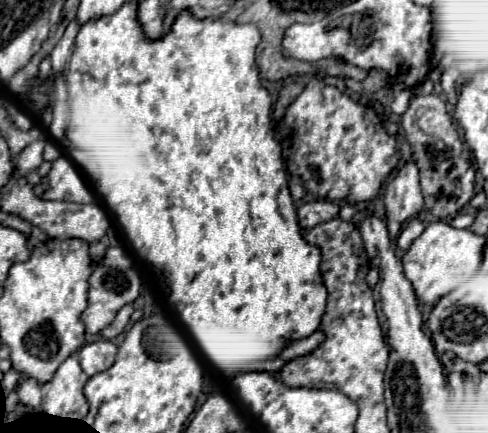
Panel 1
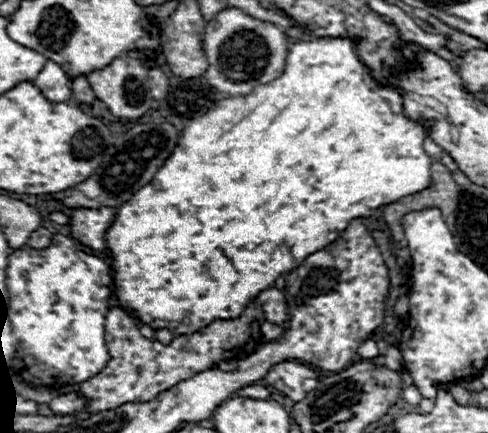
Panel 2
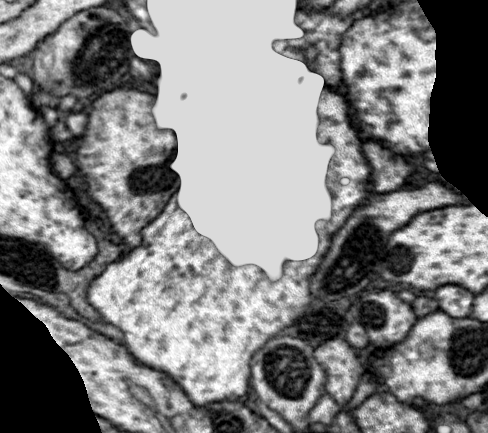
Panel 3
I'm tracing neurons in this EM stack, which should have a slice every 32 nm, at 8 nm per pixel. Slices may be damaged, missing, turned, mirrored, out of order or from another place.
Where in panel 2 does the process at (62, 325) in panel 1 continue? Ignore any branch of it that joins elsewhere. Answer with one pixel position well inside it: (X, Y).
(81, 24)

